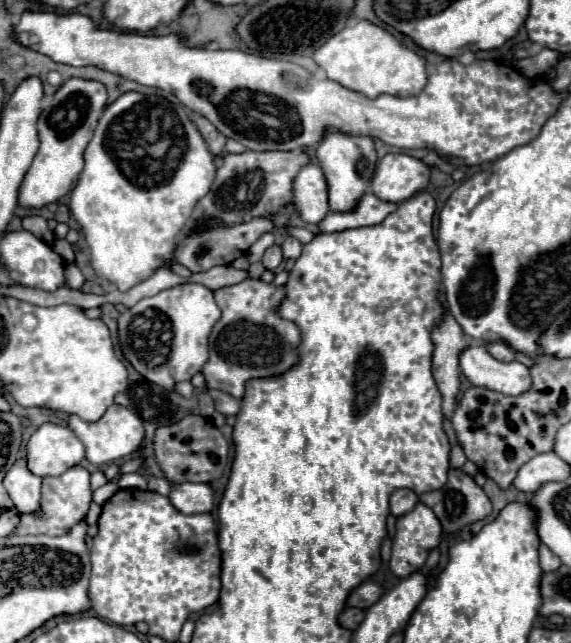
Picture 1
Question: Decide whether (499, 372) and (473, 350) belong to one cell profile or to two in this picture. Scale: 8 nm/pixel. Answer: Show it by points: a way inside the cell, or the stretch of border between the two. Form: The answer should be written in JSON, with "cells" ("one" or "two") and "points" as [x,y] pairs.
{"cells":"one","points":[[488,364]]}

